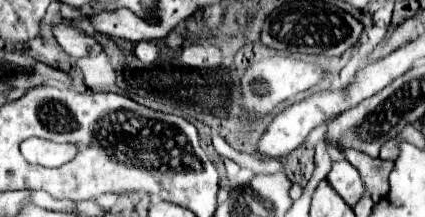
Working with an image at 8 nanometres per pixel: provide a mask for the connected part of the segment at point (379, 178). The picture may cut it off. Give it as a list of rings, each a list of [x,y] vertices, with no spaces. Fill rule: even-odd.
[[[345,149],[345,159],[361,173],[365,187],[371,191],[373,201],[381,201],[385,193],[389,193],[389,173],[393,169],[393,161],[373,159],[367,153],[363,155],[357,149]]]

